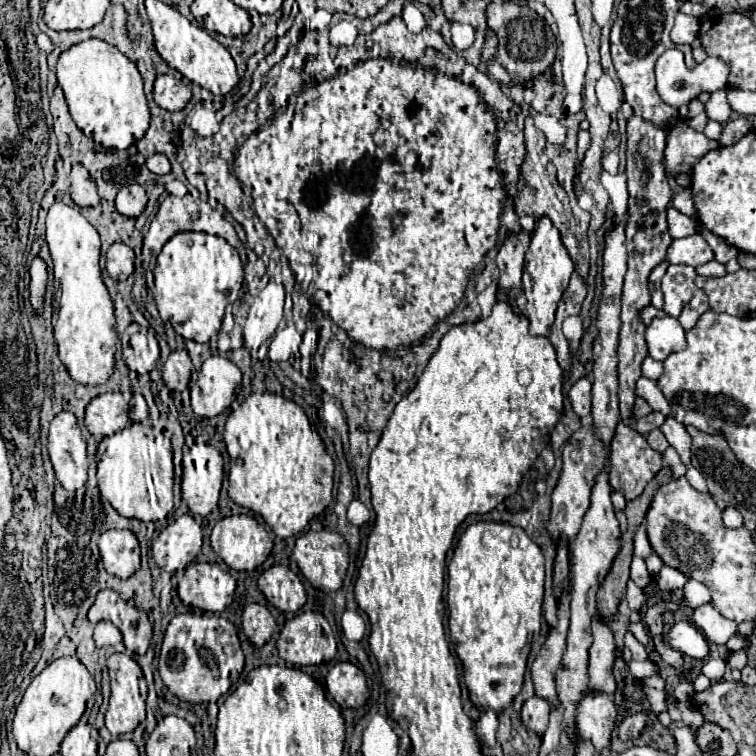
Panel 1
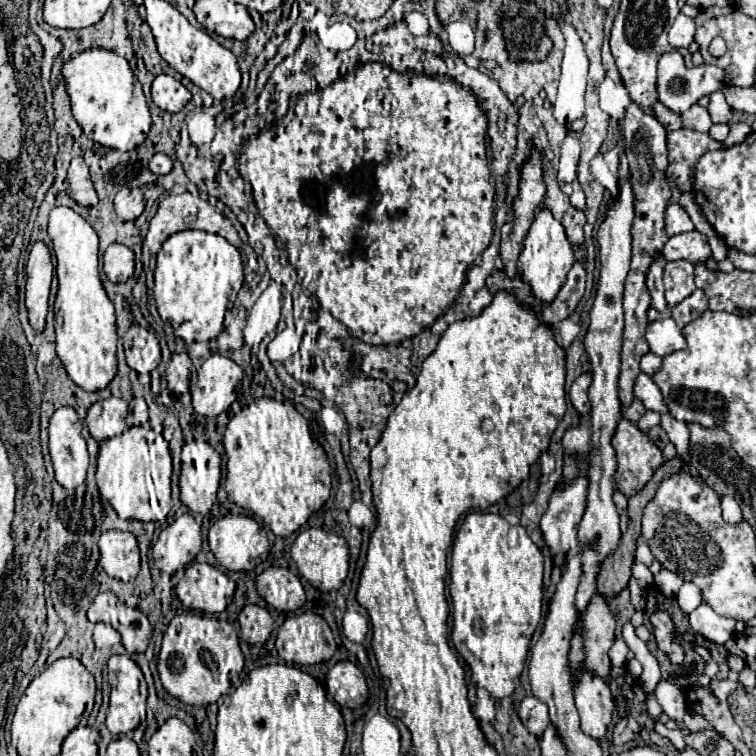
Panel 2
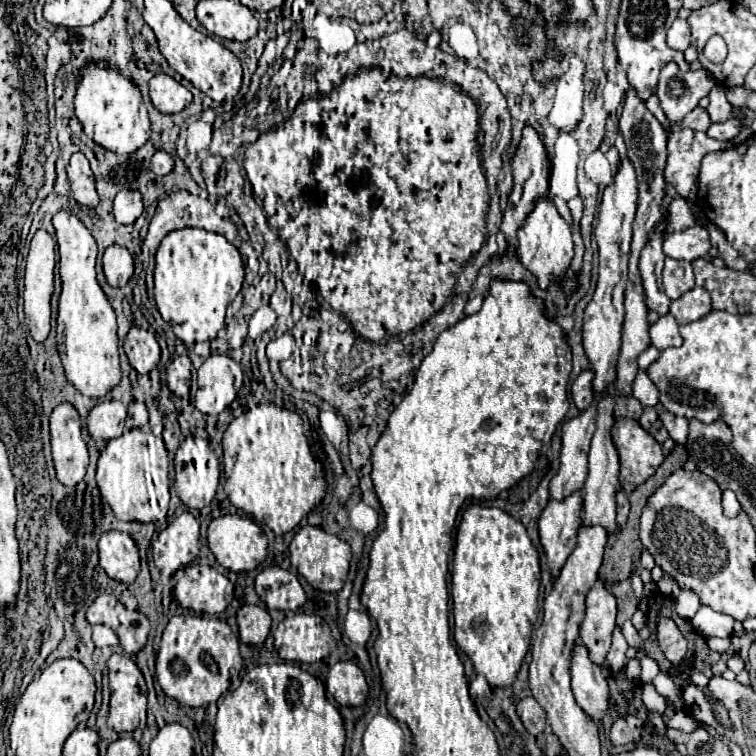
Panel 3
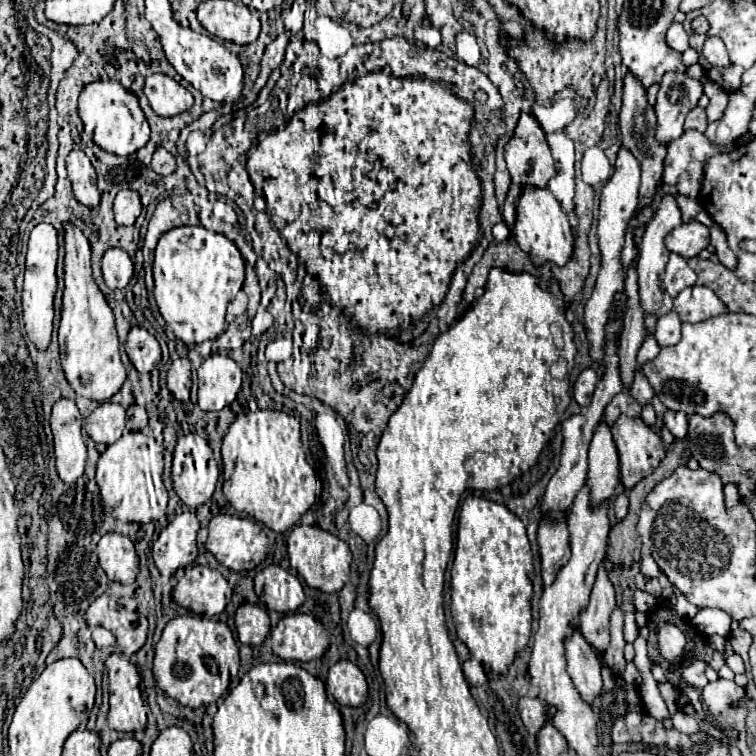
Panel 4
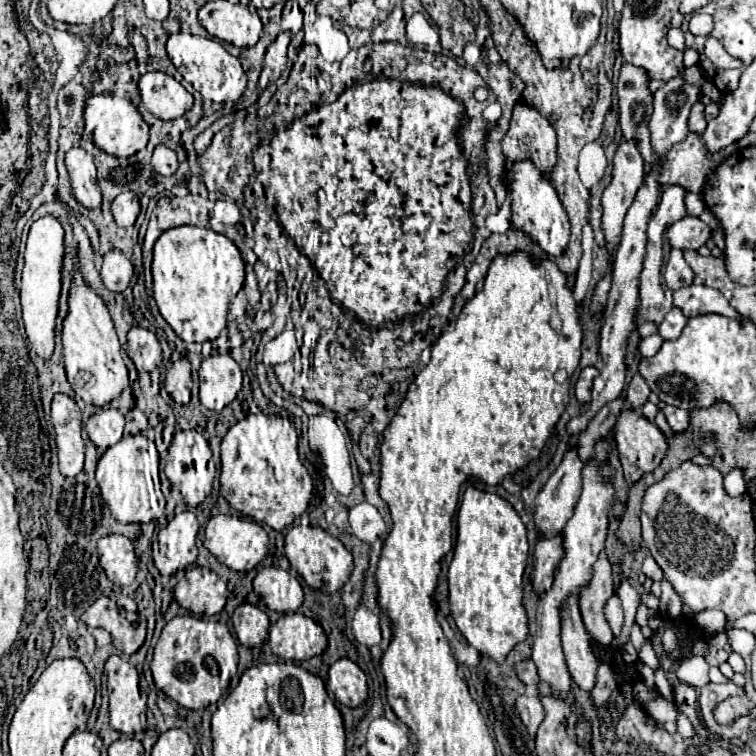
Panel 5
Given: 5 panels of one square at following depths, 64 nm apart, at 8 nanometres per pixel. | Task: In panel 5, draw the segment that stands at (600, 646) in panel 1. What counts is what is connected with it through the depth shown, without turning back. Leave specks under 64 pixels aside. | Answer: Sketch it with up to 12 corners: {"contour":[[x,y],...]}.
{"contour":[[602,552],[580,594],[586,632],[600,646],[612,642],[604,616],[614,596],[612,566]]}

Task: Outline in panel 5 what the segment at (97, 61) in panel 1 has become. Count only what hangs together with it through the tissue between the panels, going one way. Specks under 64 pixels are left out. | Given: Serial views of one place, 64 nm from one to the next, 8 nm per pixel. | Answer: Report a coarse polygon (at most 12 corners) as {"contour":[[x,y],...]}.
{"contour":[[112,92],[84,102],[94,144],[128,158],[146,148],[148,124]]}

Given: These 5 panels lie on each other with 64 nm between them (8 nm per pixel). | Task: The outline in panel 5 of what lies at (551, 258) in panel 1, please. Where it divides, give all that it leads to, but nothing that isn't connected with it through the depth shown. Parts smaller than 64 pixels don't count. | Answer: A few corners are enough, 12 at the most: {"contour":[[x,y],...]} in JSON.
{"contour":[[530,160],[508,164],[512,226],[548,256],[568,248],[570,220]]}

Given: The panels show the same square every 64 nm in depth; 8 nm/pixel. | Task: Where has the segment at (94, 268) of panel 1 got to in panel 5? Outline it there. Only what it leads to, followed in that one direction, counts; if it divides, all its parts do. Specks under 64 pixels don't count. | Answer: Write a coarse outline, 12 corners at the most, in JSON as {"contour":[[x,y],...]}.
{"contour":[[72,272],[62,356],[70,386],[104,406],[128,386],[104,300]]}

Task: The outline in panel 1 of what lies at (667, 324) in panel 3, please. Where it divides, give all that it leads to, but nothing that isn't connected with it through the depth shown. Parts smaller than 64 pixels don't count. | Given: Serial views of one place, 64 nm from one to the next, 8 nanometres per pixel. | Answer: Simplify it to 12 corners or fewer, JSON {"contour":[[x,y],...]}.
{"contour":[[672,316],[646,328],[648,356],[666,360],[684,348],[684,330]]}

